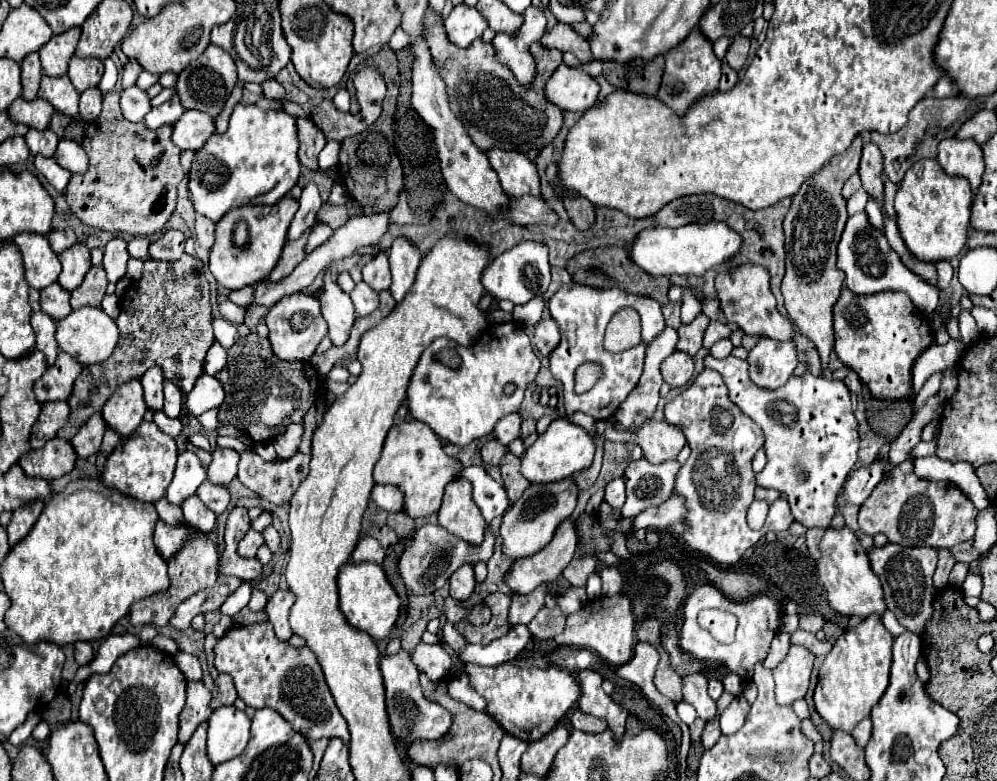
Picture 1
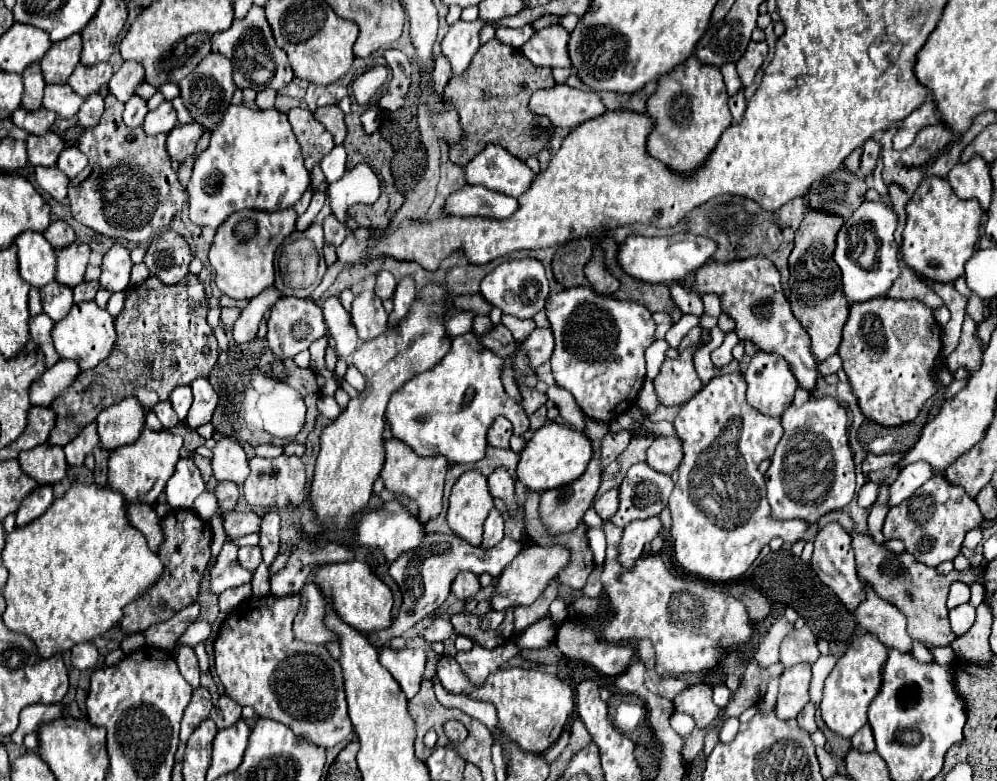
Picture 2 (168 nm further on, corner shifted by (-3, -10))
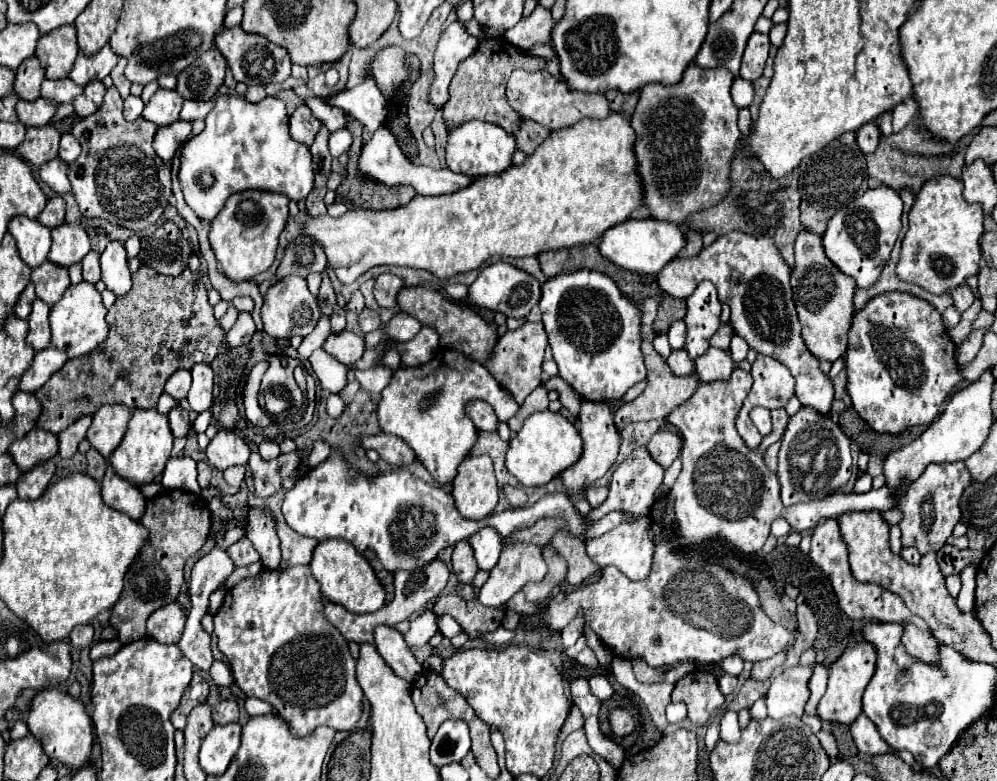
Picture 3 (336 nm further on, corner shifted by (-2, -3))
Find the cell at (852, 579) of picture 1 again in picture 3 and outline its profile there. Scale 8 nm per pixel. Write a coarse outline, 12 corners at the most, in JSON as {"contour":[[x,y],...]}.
{"contour":[[904,624],[906,652],[938,664],[940,642],[914,624]]}

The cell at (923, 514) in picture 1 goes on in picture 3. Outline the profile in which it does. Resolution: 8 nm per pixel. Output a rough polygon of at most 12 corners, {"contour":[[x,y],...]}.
{"contour":[[930,464],[898,502],[902,544],[940,550],[970,472]]}

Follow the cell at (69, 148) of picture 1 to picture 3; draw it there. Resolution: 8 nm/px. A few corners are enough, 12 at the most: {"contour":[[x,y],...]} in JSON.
{"contour":[[62,134],[58,156],[72,164],[80,154],[78,140]]}

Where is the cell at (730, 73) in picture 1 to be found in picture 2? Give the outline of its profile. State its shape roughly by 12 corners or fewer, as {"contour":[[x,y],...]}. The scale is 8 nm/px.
{"contour":[[743,89],[729,97],[729,109],[733,121],[743,117],[747,99]]}

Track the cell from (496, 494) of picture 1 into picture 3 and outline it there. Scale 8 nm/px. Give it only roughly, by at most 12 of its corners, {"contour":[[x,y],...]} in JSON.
{"contour":[[484,528],[470,538],[478,570],[492,570],[502,536]]}

